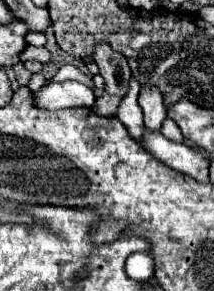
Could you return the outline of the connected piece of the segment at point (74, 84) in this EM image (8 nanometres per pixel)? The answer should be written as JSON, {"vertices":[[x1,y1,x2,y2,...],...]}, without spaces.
{"vertices":[[63,81,63,83,49,83,41,87,35,95,35,107,39,109,67,109,67,107,90,108,95,102,92,89,85,87,79,81]]}

